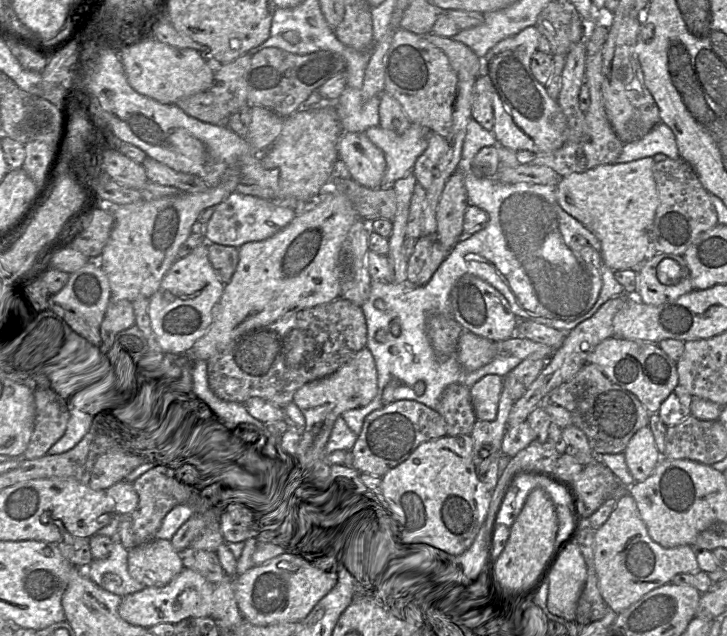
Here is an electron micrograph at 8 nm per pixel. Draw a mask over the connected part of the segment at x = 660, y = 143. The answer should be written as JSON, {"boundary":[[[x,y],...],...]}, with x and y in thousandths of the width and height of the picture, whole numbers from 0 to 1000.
{"boundary":[[[912,192],[902,195],[883,219],[857,228],[847,256],[862,256],[911,241],[922,250],[933,250],[934,237],[924,204]]]}

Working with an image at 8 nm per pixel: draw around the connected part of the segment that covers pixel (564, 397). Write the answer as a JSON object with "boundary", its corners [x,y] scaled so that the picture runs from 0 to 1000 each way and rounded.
{"boundary":[[[806,571],[785,596],[761,612],[741,638],[763,635],[777,642],[788,667],[807,687],[818,715],[854,712],[867,689],[883,671],[893,670],[894,649],[867,615],[842,602],[820,574]]]}

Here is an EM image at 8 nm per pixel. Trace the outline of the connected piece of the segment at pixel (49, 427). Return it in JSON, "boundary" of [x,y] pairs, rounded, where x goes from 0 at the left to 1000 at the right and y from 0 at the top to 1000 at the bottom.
{"boundary":[[[77,608],[52,612],[48,619],[48,668],[32,714],[36,722],[62,717],[94,678],[99,657],[96,629]]]}

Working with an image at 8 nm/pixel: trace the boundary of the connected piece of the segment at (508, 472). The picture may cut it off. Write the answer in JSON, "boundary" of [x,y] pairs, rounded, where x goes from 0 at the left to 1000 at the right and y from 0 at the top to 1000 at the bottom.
{"boundary":[[[732,693],[724,704],[702,720],[699,731],[689,744],[685,759],[677,774],[670,814],[659,836],[666,840],[667,855],[671,843],[682,827],[682,813],[707,750],[721,742],[761,745],[762,731],[770,714],[755,695]]]}

